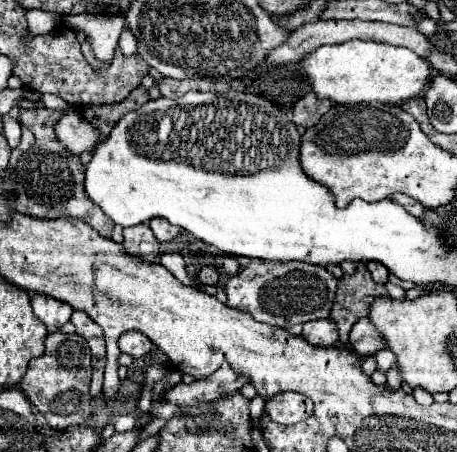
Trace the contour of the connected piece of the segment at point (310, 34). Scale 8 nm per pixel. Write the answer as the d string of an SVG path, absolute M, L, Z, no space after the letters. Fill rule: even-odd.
M320 20L314 24L302 24L298 30L294 30L286 44L278 46L276 50L272 50L268 54L268 62L274 64L290 64L290 62L298 62L304 54L324 46L324 44L344 44L348 40L372 40L372 42L384 42L384 44L392 44L392 46L404 46L410 48L412 52L416 52L422 58L428 58L432 50L438 50L436 44L432 44L422 32L418 32L416 28L406 28L406 26L396 26L396 24L384 24L384 22L368 22L368 20Z

